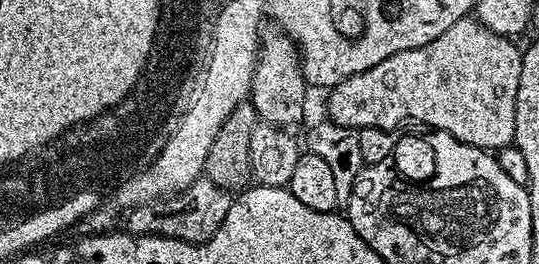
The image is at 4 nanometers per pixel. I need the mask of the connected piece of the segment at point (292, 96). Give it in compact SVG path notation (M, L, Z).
M272 30L260 32L257 64L253 70L253 85L249 89L249 99L260 122L293 129L305 115L305 74L301 71L301 57L297 45L284 31Z

